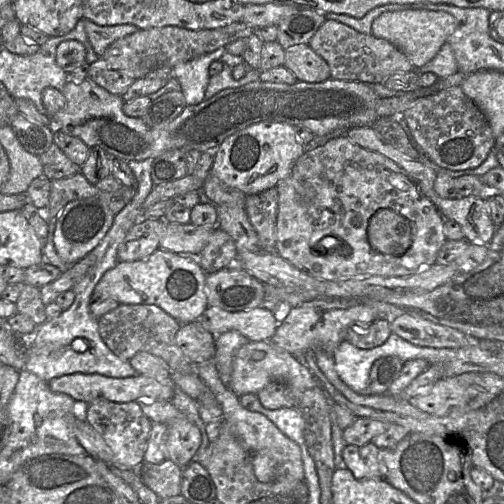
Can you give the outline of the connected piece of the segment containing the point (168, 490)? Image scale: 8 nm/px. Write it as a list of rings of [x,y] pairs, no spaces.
[[[171,460],[160,464],[144,462],[138,472],[144,484],[157,495],[170,498],[181,494],[182,468]]]

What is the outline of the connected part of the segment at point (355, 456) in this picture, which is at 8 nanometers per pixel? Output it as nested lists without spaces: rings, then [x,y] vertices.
[[[371,442],[363,446],[347,445],[342,453],[344,466],[358,480],[384,479],[384,466],[378,459],[379,451]]]

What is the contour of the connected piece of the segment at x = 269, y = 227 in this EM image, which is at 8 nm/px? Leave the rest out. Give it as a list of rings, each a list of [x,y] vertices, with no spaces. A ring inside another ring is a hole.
[[[277,187],[258,194],[246,195],[245,211],[258,235],[261,249],[276,253]]]

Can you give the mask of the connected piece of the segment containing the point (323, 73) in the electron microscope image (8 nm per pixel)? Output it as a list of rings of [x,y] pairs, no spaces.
[[[299,44],[285,49],[283,65],[299,81],[317,83],[330,78],[329,65],[309,44]]]

